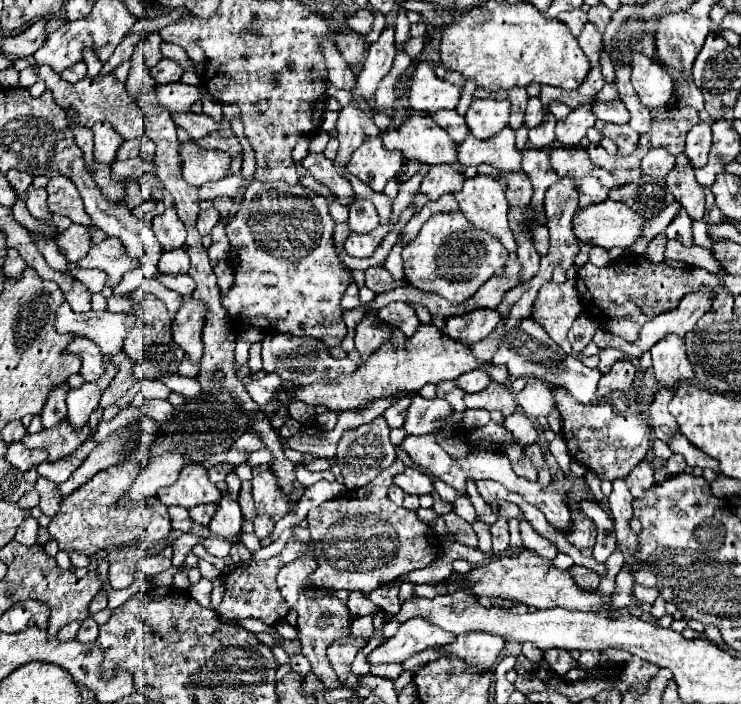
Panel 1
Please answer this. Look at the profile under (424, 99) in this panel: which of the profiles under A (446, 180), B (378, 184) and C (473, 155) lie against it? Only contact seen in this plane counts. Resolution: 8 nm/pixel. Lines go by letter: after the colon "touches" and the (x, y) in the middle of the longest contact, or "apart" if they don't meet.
A: apart
B: apart
C: apart

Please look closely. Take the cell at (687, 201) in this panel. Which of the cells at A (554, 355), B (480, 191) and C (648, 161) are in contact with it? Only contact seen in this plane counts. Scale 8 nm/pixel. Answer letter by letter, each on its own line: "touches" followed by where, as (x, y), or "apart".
A: apart
B: apart
C: touches (672, 167)

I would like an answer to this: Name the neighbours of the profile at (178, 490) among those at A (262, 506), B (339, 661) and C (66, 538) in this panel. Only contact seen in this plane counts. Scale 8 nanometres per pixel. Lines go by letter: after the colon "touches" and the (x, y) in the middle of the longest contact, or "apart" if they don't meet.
A: apart
B: apart
C: touches (161, 502)

